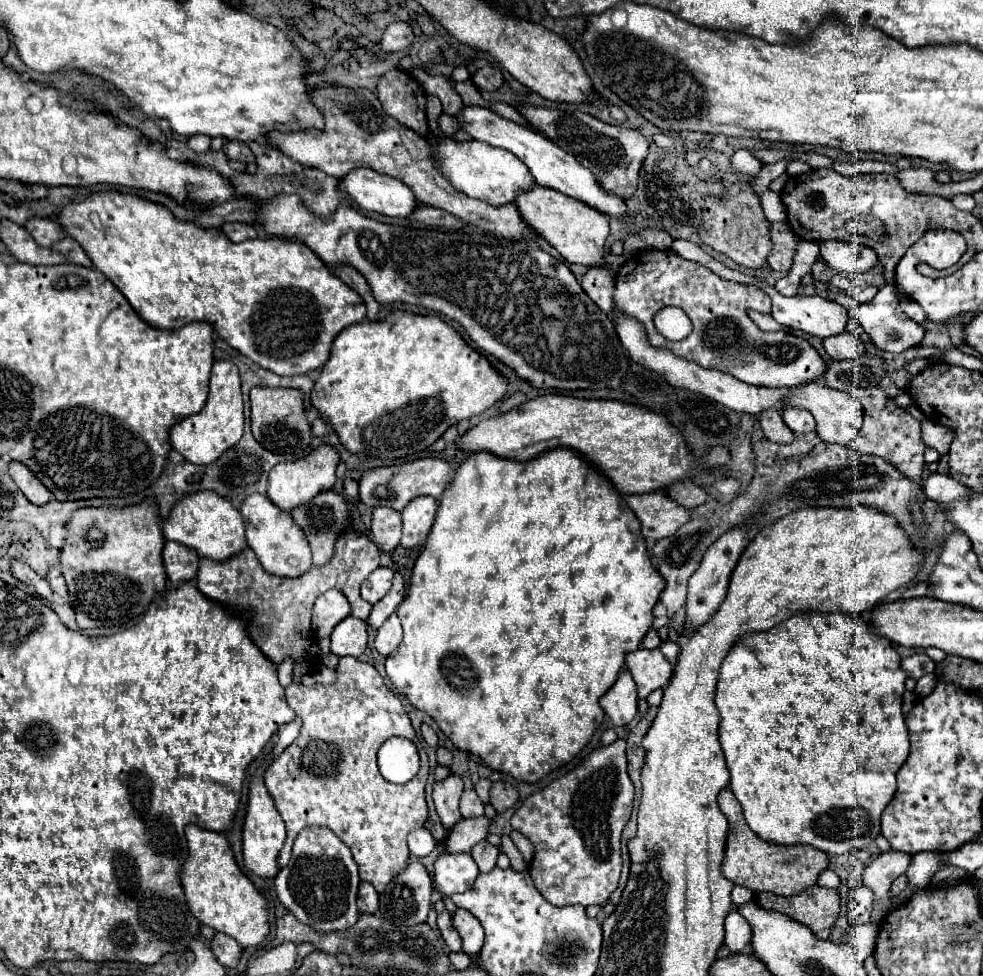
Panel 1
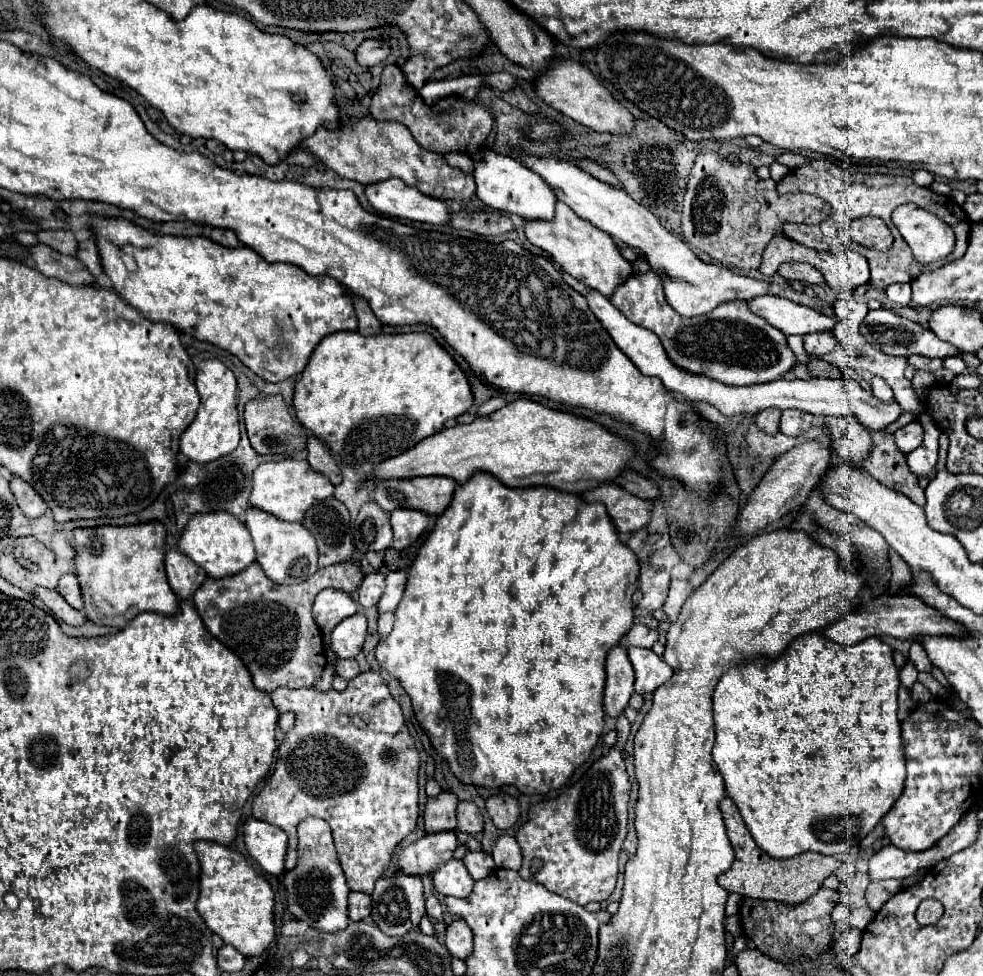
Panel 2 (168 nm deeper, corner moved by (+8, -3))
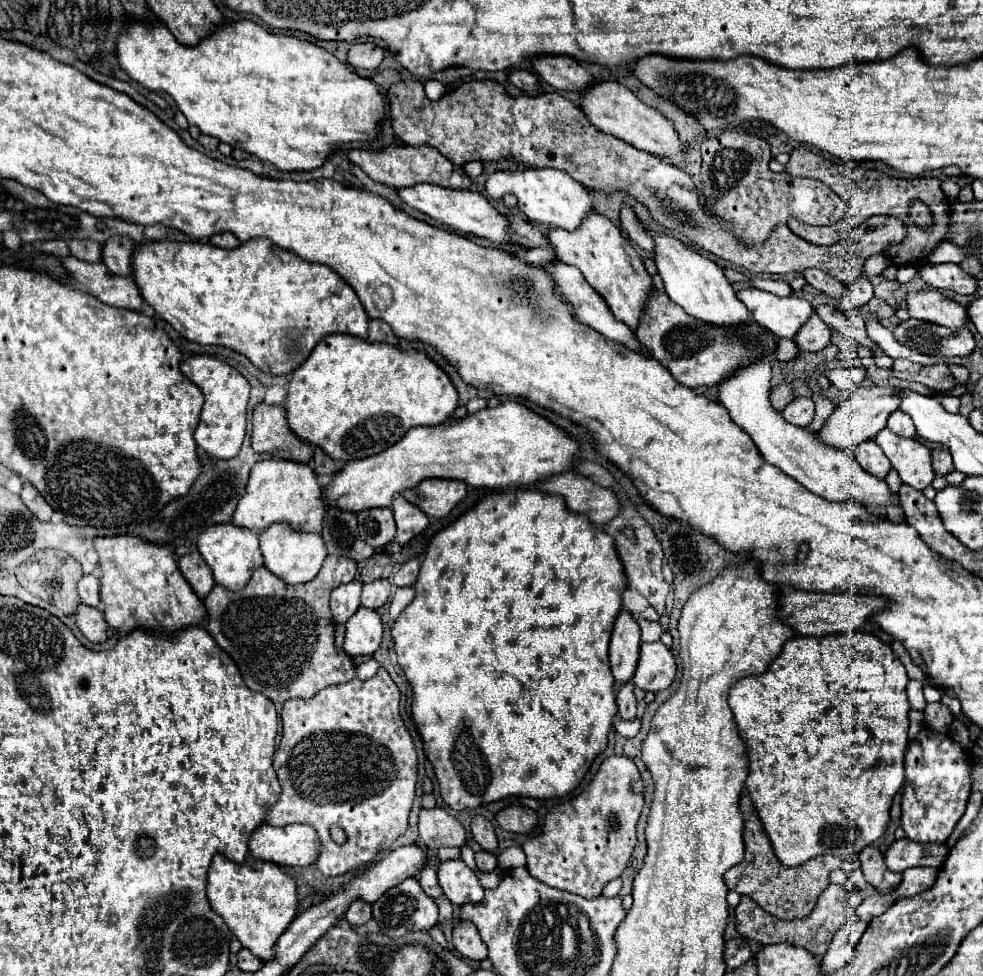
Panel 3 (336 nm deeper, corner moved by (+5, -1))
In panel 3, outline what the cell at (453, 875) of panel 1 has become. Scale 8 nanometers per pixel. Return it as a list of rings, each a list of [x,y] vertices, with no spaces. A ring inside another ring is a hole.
[[[450,860],[440,864],[438,880],[446,898],[456,906],[468,902],[480,902],[484,898],[484,888],[476,872],[468,868],[462,860]]]

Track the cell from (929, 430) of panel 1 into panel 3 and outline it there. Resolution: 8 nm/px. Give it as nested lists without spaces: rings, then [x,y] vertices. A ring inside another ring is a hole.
[[[896,410],[894,414],[890,414],[886,426],[890,430],[894,430],[898,436],[904,436],[904,438],[914,438],[914,434],[916,434],[912,418],[908,414],[904,414],[902,410]]]

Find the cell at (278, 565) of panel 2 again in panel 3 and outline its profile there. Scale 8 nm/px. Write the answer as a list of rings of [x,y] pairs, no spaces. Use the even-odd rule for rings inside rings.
[[[270,526],[266,534],[260,534],[260,550],[264,554],[264,566],[286,584],[310,582],[320,572],[328,554],[320,534],[290,534],[290,530],[282,530],[282,526]]]

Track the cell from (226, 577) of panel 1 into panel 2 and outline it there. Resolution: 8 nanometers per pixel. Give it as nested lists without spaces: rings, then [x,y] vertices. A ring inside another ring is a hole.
[[[349,560],[317,570],[297,586],[277,586],[263,574],[261,566],[253,562],[233,576],[207,576],[199,590],[193,594],[193,604],[207,630],[245,662],[253,676],[255,688],[263,692],[273,692],[281,686],[307,688],[321,676],[325,668],[321,642],[313,642],[313,598],[329,586],[353,594],[361,580],[363,570],[355,564],[355,560]],[[293,618],[297,622],[295,630]]]

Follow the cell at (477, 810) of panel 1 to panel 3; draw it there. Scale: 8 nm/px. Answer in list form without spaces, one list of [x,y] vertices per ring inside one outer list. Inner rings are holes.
[[[476,816],[476,818],[472,820],[472,836],[474,836],[474,840],[482,846],[482,850],[492,852],[494,856],[498,856],[498,854],[500,854],[496,832],[494,832],[492,824],[490,824],[486,818]]]

